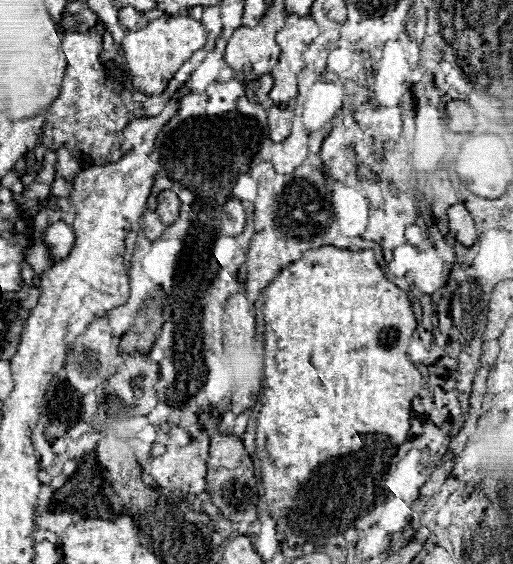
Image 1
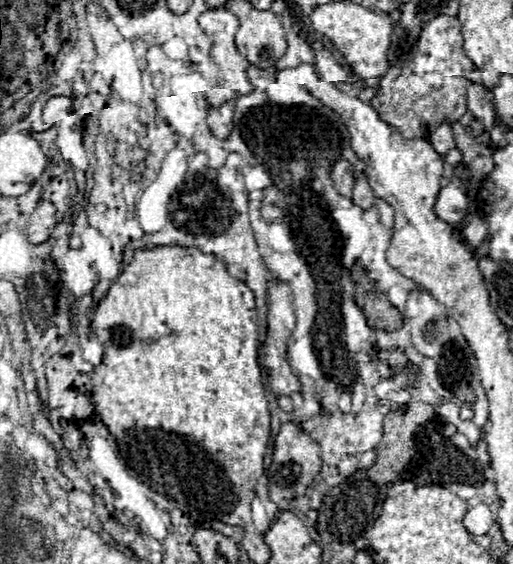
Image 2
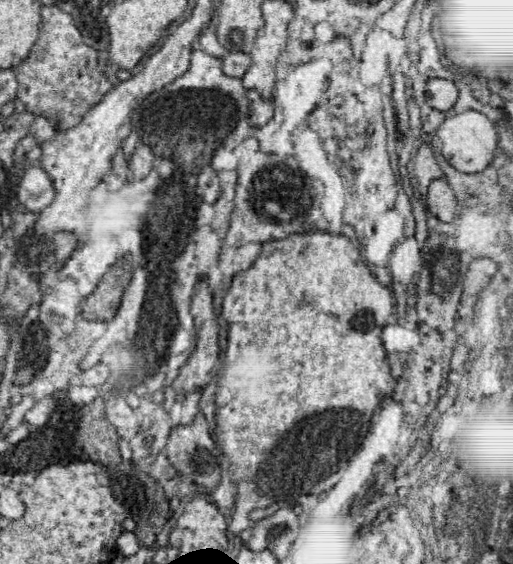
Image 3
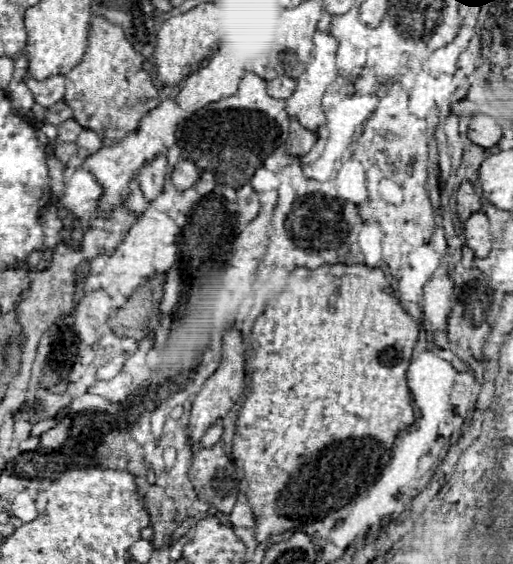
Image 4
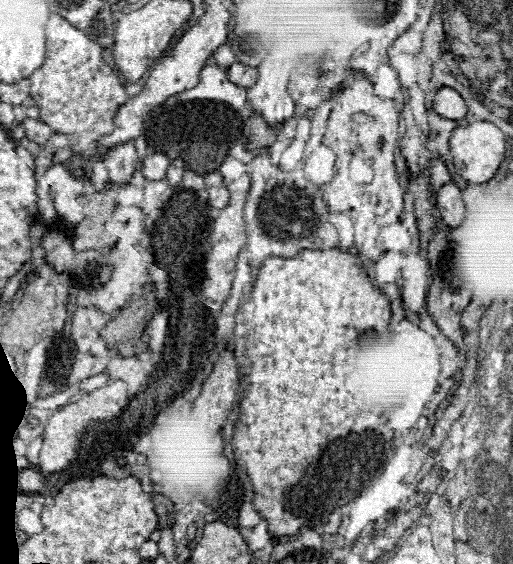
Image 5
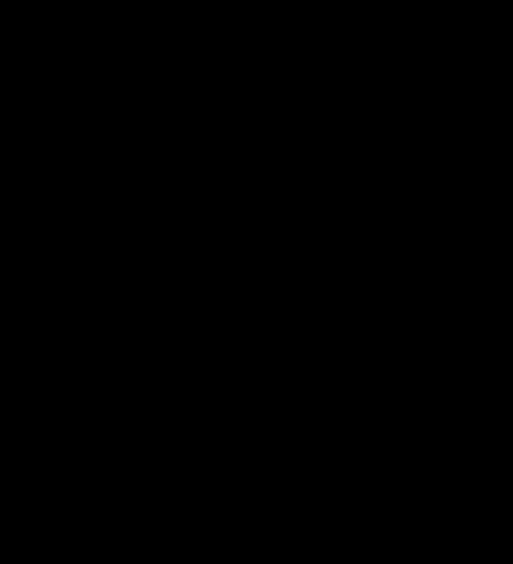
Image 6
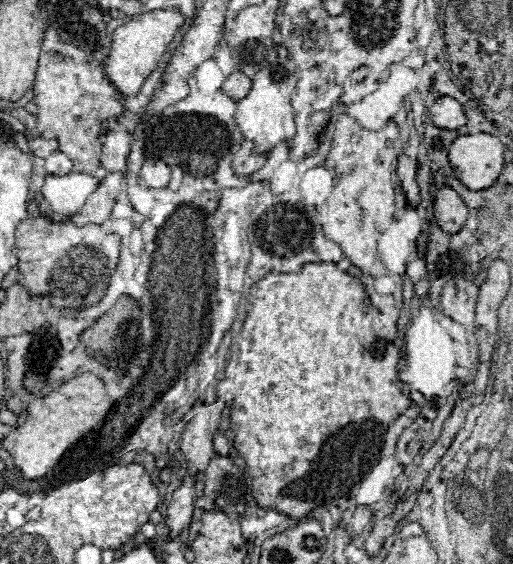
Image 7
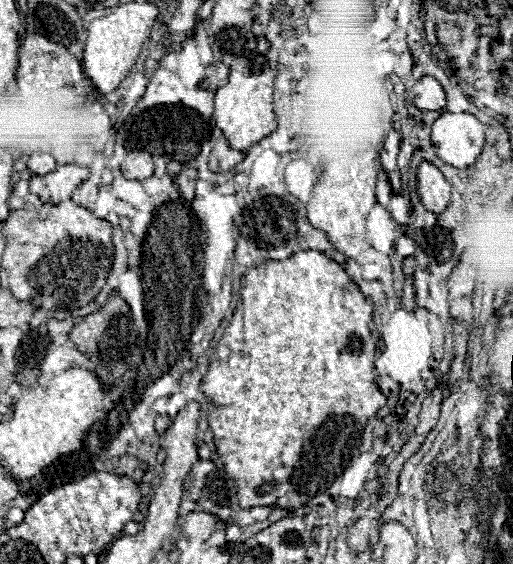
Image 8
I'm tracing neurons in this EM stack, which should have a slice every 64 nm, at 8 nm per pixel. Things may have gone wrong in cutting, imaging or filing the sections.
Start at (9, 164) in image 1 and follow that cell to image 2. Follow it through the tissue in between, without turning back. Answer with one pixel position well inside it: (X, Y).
(508, 96)

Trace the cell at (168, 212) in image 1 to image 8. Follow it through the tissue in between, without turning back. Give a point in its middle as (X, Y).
(139, 165)

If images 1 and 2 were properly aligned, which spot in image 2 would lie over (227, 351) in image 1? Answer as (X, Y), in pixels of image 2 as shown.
(291, 324)

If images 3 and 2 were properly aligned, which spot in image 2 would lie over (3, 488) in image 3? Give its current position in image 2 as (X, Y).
(485, 501)

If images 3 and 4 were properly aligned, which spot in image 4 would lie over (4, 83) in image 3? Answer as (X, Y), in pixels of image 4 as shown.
(52, 87)

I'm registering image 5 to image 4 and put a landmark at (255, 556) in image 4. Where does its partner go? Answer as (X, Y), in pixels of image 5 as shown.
(264, 556)

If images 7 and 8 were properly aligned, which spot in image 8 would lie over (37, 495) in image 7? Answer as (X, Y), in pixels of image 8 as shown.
(34, 492)

